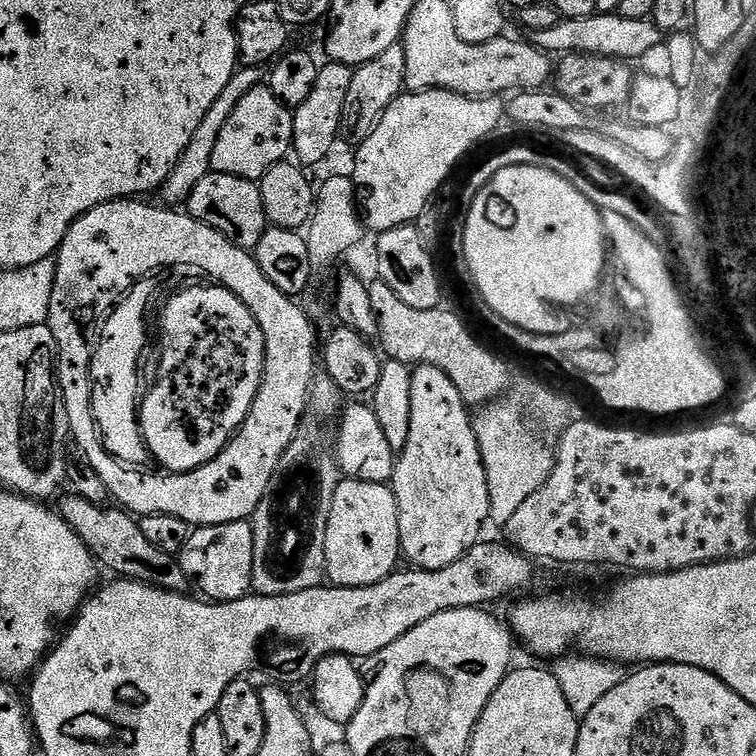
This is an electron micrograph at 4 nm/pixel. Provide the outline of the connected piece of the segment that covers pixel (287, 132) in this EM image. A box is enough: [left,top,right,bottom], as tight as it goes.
[212,87,293,181]

